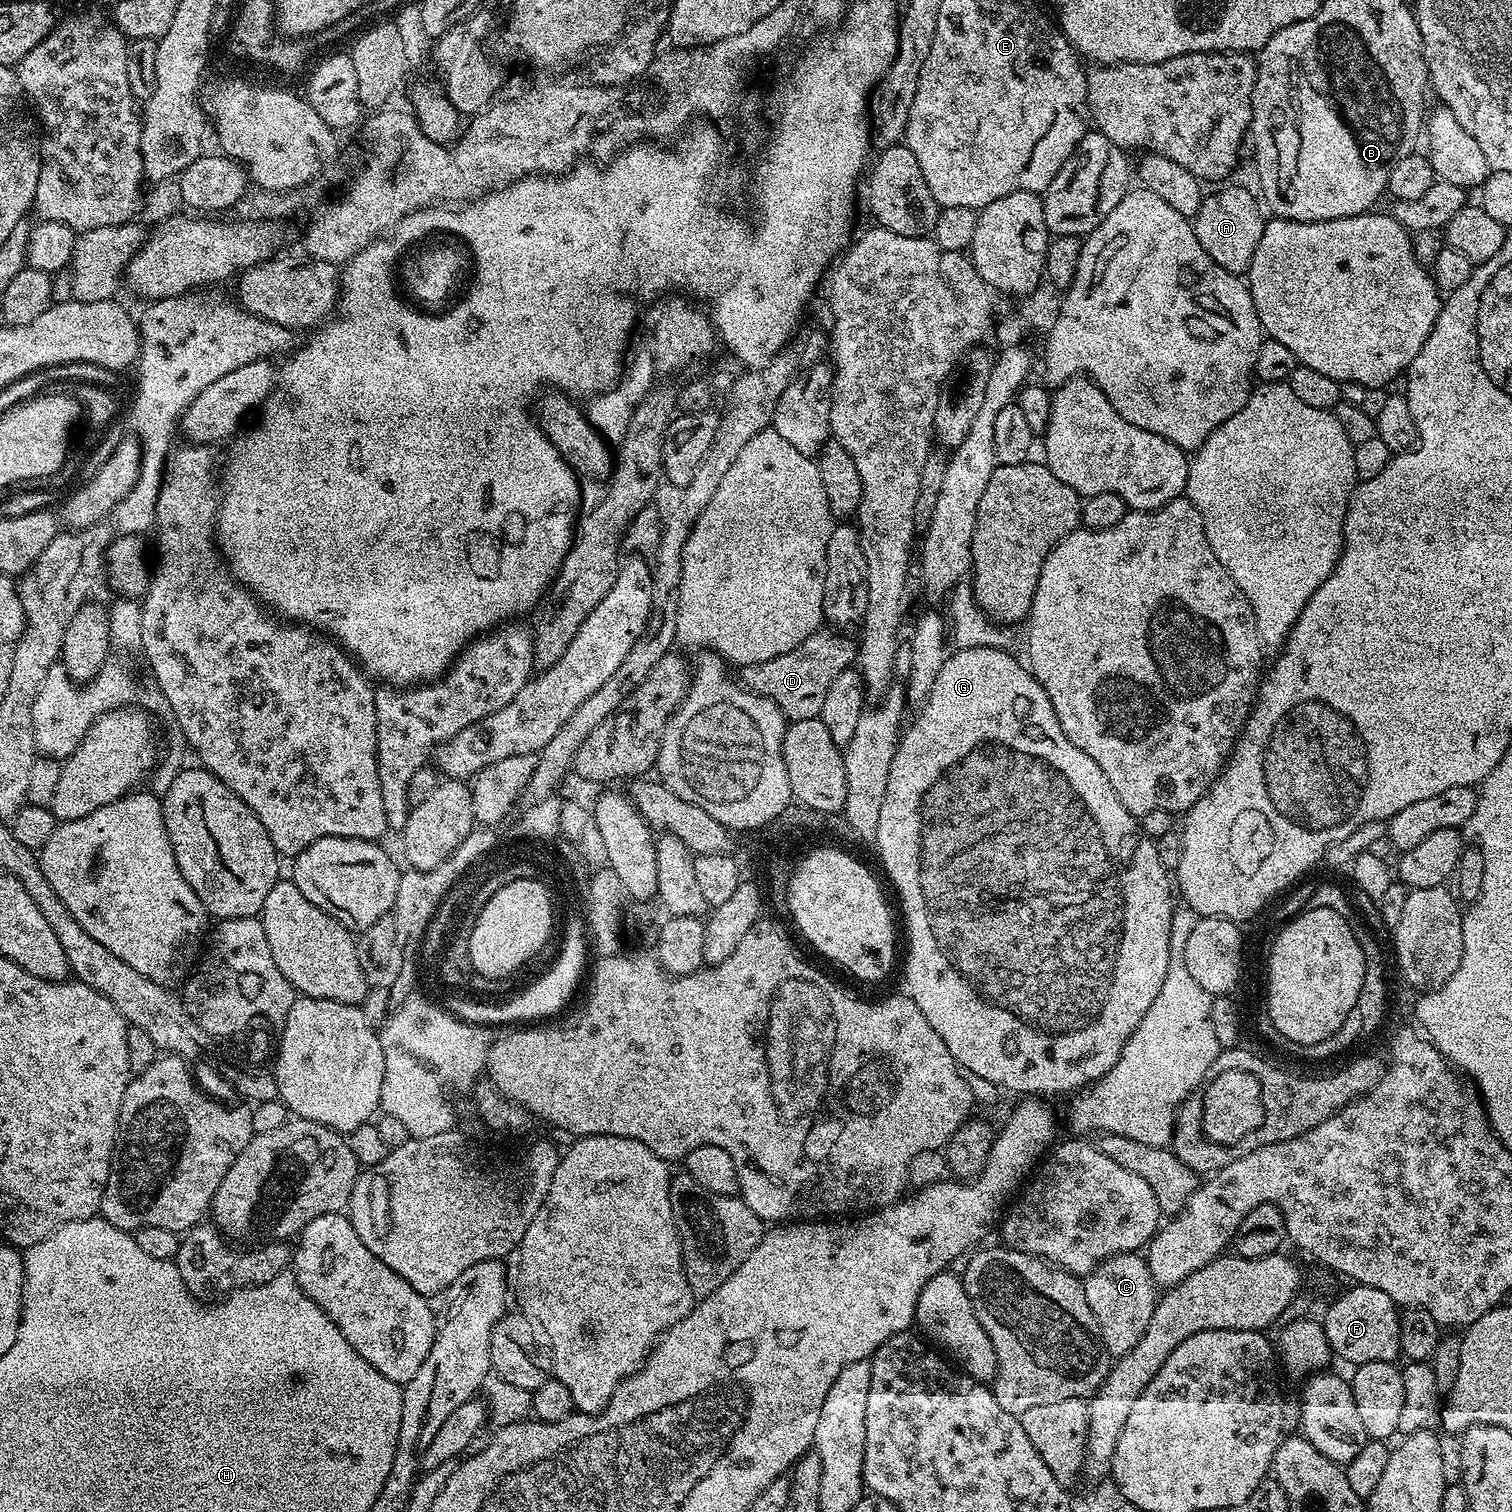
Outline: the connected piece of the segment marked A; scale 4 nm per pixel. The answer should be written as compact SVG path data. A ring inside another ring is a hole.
M1236 184L1220 188L1217 192L1209 191L1198 214L1191 217L1192 229L1198 242L1202 242L1202 250L1206 250L1206 254L1210 254L1210 258L1214 258L1214 262L1227 272L1247 273L1254 250L1258 250L1258 241L1262 238L1266 216L1257 193L1253 189L1252 192Z

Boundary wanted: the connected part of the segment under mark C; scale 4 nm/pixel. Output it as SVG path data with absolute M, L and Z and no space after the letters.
M1139 1251L1107 1256L1083 1277L1082 1283L1086 1302L1090 1302L1090 1310L1094 1310L1094 1322L1109 1357L1119 1358L1134 1350L1138 1338L1146 1334L1150 1318L1154 1318L1154 1306L1158 1299L1158 1288L1152 1283L1147 1259Z

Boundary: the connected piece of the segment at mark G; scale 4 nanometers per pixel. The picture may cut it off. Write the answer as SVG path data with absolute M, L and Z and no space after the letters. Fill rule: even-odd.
M962 648L949 655L948 661L942 666L942 670L938 670L938 678L934 678L934 686L930 690L926 702L919 705L917 712L920 713L917 714L916 721L910 726L908 724L899 738L896 753L893 761L890 762L886 796L882 801L874 847L880 851L880 860L884 863L884 868L888 871L888 876L892 879L897 894L900 895L901 906L904 907L904 920L908 923L908 965L904 968L904 980L908 983L906 992L918 1006L918 1010L922 1010L922 1014L926 1014L926 1022L930 1022L930 1026L934 1026L934 1030L938 1030L938 1038L942 1038L942 1042L946 1042L946 1050L950 1050L950 1054L965 1073L978 1075L997 1086L1005 1084L1012 1092L1024 1092L1020 1094L1035 1094L1040 1098L1052 1098L1055 1092L1070 1092L1069 1094L1072 1094L1077 1090L1087 1088L1093 1082L1103 1081L1104 1075L1118 1062L1126 1042L1142 1022L1146 1010L1150 1010L1158 990L1162 990L1162 982L1166 978L1166 970L1170 966L1168 947L1170 946L1170 926L1172 925L1174 907L1174 899L1172 900L1174 884L1170 879L1170 873L1164 869L1162 862L1158 862L1156 841L1151 840L1140 831L1139 819L1132 816L1130 810L1126 810L1126 806L1122 806L1122 802L1118 798L1118 794L1114 794L1106 774L1102 774L1102 770L1098 767L1098 762L1094 762L1094 758L1082 754L1082 750L1078 750L1078 746L1074 746L1074 742L1070 742L1070 738L1066 738L1066 734L1054 714L1054 706L1050 706L1050 698L1046 698L1046 690L1042 690L1042 686L1032 677L1031 671L1021 661L1020 664L1004 648Z

